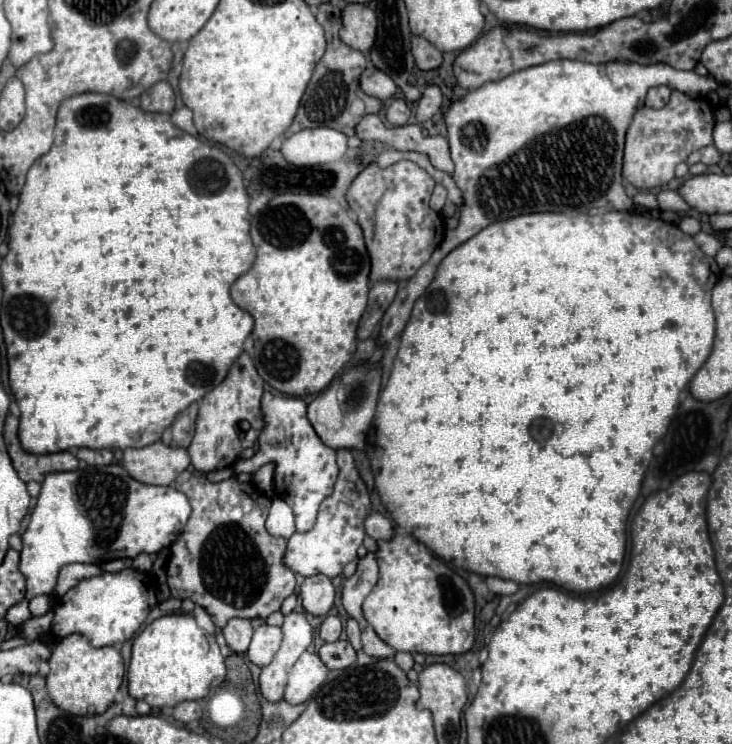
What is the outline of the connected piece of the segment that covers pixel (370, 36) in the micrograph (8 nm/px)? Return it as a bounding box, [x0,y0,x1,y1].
[341,5,377,53]

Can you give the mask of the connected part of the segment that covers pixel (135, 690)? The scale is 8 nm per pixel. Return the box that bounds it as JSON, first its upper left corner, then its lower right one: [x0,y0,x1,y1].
[127,613,227,707]

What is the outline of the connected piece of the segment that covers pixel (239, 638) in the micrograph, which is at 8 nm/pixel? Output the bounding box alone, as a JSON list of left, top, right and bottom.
[223,619,253,653]

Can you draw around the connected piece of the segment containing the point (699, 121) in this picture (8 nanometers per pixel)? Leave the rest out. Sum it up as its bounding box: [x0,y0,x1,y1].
[623,91,715,189]

